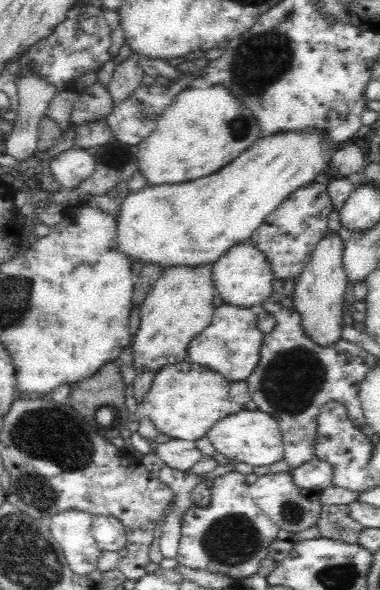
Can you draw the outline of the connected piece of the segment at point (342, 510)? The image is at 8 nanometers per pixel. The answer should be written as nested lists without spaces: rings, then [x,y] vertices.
[[[322,506],[321,514],[316,522],[320,537],[326,537],[348,544],[356,543],[362,526],[347,515],[347,506]]]

